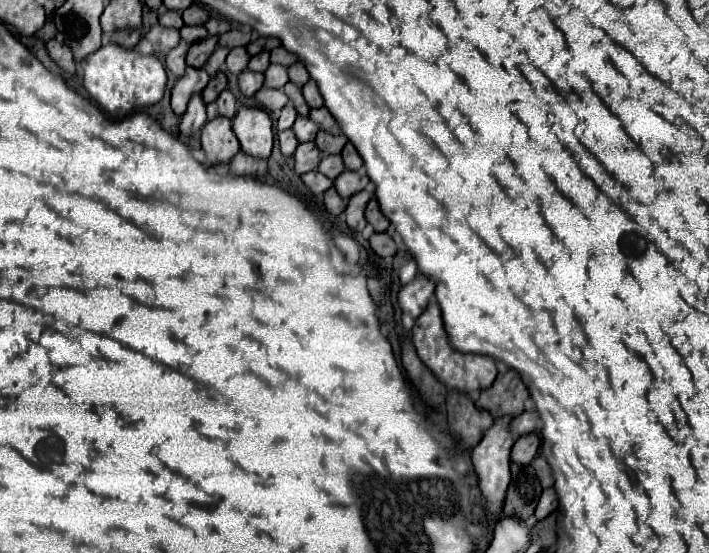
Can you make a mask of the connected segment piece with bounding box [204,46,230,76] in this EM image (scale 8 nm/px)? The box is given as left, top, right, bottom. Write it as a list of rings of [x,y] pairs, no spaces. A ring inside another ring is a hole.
[[[218,46],[218,48],[214,50],[214,54],[208,58],[208,62],[206,62],[206,66],[204,66],[210,76],[214,76],[214,74],[222,68],[222,64],[224,64],[228,52],[230,52],[230,50],[228,50],[228,48],[222,48],[222,46]]]

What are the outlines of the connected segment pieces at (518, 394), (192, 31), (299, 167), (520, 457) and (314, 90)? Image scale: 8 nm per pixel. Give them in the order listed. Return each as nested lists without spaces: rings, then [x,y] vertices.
[[[516,370],[498,374],[494,384],[480,392],[476,400],[478,408],[490,410],[494,416],[518,416],[524,410],[524,402],[530,398],[526,384]]]
[[[182,26],[180,30],[180,36],[184,42],[192,44],[192,42],[198,42],[198,40],[204,40],[208,36],[208,30],[204,26]]]
[[[304,142],[304,144],[298,144],[294,158],[296,158],[296,172],[306,174],[310,170],[318,170],[320,150],[316,148],[314,142]]]
[[[530,432],[530,434],[524,434],[516,440],[514,448],[512,448],[512,462],[518,462],[518,464],[530,464],[536,456],[540,448],[540,436],[536,432]]]
[[[314,80],[306,82],[306,86],[302,86],[302,92],[304,92],[304,98],[306,98],[306,102],[308,102],[308,106],[310,106],[310,108],[324,106],[324,98],[320,96],[318,86],[316,86],[316,82],[314,82]]]

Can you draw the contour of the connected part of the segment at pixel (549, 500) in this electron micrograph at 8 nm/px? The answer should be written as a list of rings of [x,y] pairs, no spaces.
[[[544,488],[542,496],[540,496],[540,502],[538,502],[538,506],[536,506],[536,518],[538,518],[538,520],[546,518],[556,506],[558,506],[556,490],[554,490],[554,488]]]

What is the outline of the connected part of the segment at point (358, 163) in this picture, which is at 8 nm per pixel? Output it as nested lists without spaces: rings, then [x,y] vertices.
[[[348,142],[348,144],[344,146],[342,158],[344,158],[346,168],[350,168],[350,170],[360,170],[360,168],[364,166],[364,162],[362,162],[362,158],[360,158],[360,154],[356,152],[356,148],[354,148],[352,142]]]

